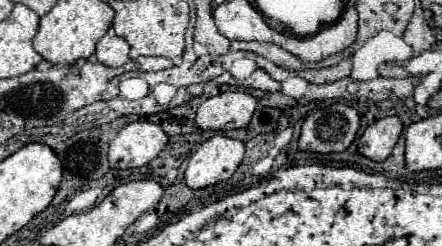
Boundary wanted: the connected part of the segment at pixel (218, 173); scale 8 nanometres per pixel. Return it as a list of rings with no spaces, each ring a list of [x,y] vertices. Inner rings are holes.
[[[212,136],[190,158],[184,180],[190,188],[214,186],[222,180],[228,180],[236,168],[242,164],[244,144],[228,136]]]

